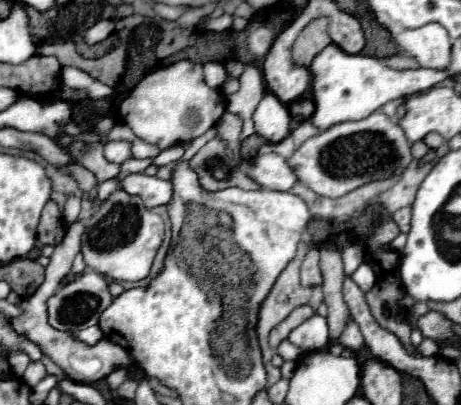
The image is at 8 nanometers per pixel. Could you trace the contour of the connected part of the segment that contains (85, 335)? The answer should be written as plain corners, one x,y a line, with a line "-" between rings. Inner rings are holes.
94,325
94,327
82,329
82,331
78,333
78,339
80,339
80,341
86,341
86,343
90,343
90,345
94,345
96,341
102,339
102,331
100,331
98,325

